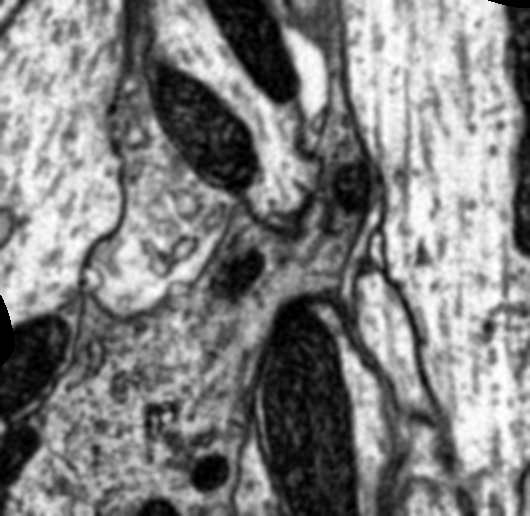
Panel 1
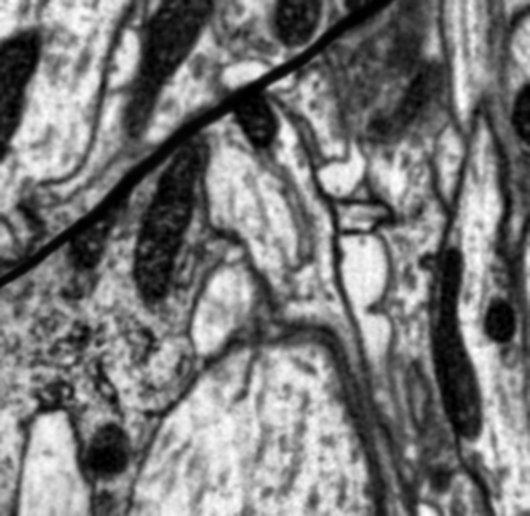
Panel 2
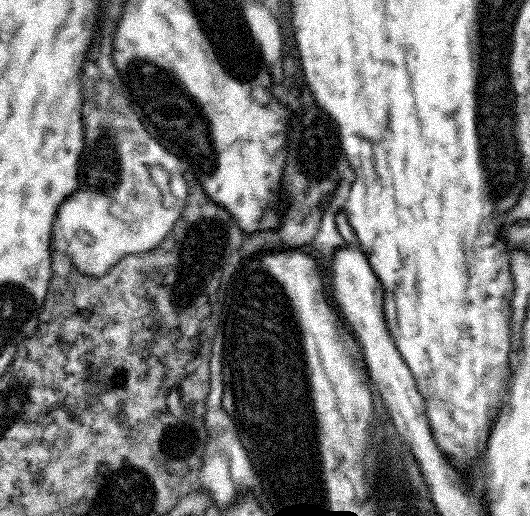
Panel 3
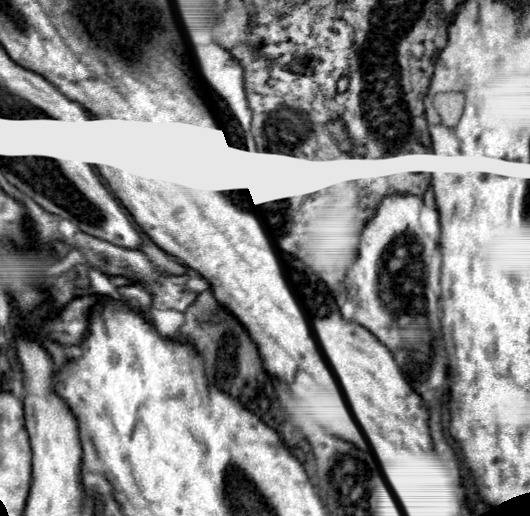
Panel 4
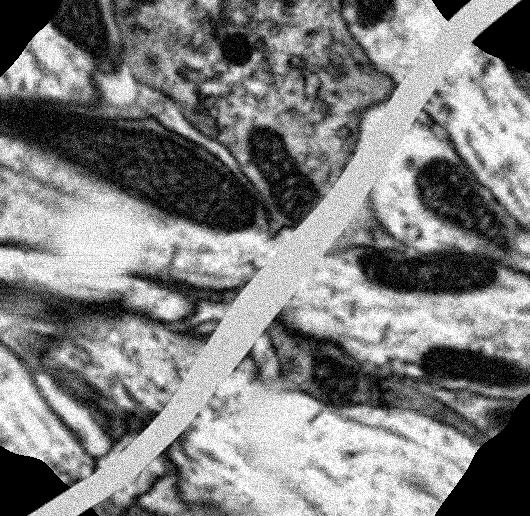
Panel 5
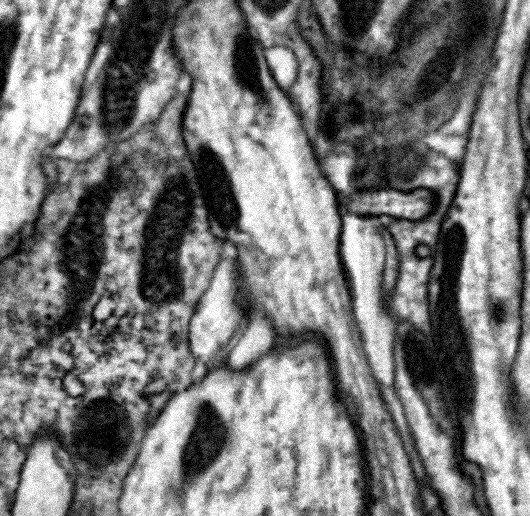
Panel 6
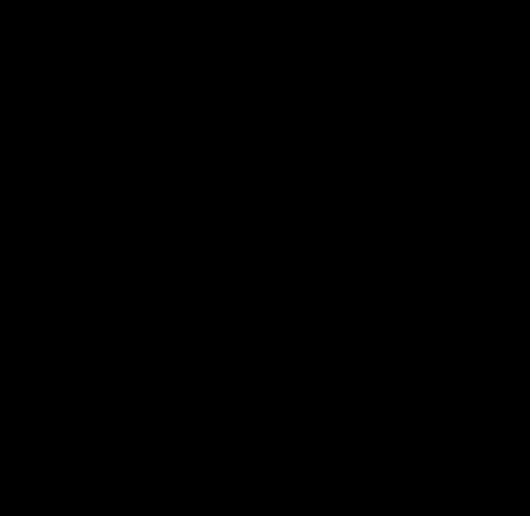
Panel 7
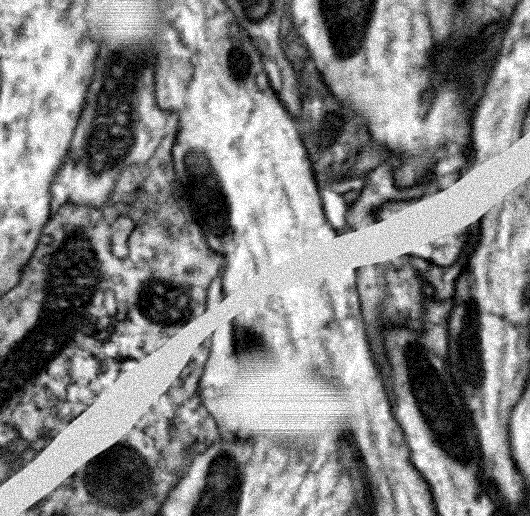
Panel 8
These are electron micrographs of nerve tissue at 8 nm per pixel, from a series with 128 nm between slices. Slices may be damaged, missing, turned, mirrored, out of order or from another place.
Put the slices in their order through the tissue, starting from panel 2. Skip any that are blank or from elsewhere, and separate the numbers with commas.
2, 6, 8, 4, 5, 3, 1

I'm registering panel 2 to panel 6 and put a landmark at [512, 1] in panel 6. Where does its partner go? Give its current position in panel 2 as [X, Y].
[503, 5]

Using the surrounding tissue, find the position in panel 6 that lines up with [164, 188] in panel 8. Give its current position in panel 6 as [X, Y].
[169, 175]

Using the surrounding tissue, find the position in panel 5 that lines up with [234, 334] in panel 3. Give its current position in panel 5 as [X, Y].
[211, 171]

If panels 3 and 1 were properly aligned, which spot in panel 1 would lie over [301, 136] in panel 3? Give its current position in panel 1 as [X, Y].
[343, 171]

